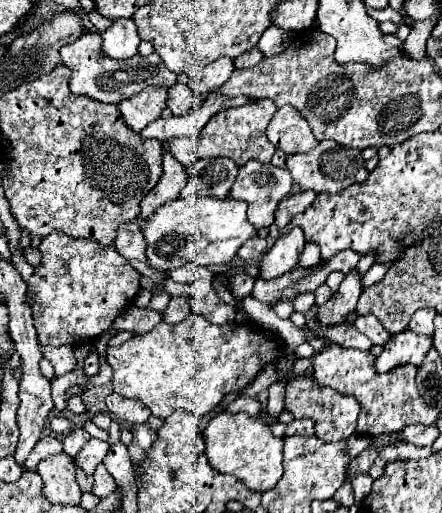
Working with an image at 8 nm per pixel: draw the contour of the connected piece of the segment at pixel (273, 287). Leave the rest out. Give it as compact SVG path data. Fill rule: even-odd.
M296 266L292 272L288 272L288 274L280 276L280 278L274 278L274 280L270 280L270 282L266 282L266 280L256 280L254 290L252 290L252 298L260 300L260 302L264 302L264 304L268 304L268 306L274 306L276 300L280 298L280 294L282 294L282 290L286 290L288 286L292 286L292 284L298 282L300 278L308 276L310 272L312 272L312 270L302 270L302 268Z

